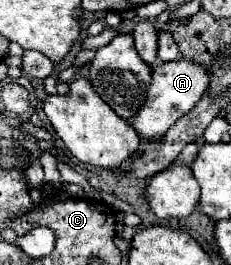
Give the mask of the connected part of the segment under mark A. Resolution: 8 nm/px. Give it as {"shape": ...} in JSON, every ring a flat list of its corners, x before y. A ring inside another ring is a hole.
{"shape":[[185,58,173,60,173,62,163,62,157,64,153,68,153,82,147,94,147,100,143,104,143,108,137,112,135,118,131,118,131,126,143,136,143,138,161,138,167,128,171,128,171,124,181,118,183,114,187,114,189,110,193,110,193,106,201,100,201,96,205,94,207,86,209,86,209,72,205,66,197,64,197,62,189,62]]}

